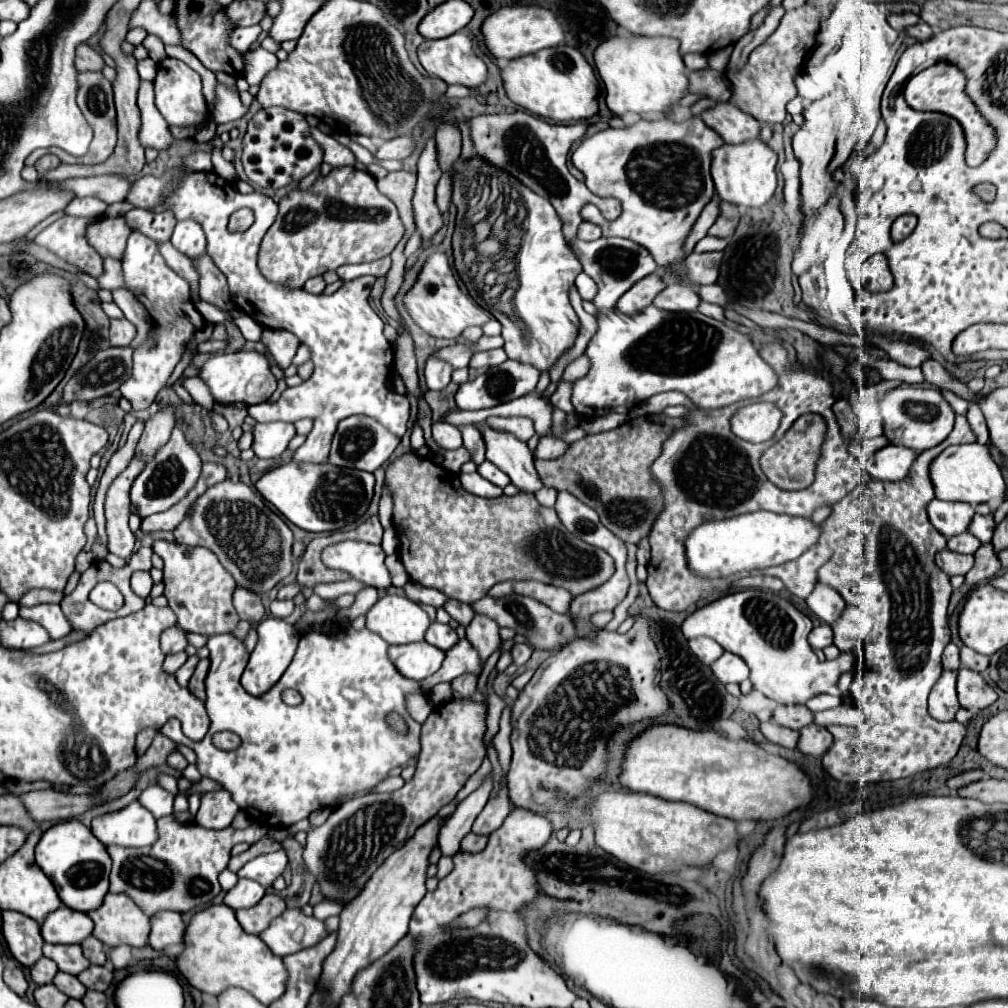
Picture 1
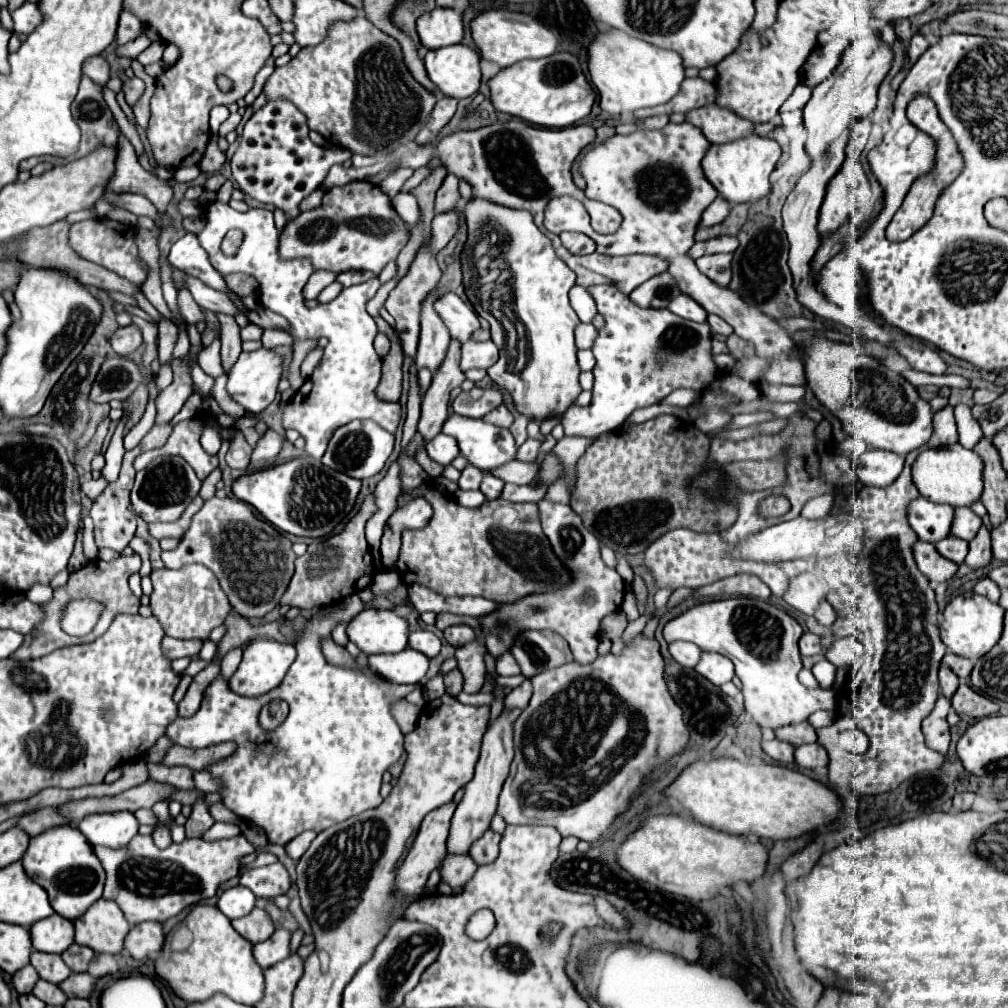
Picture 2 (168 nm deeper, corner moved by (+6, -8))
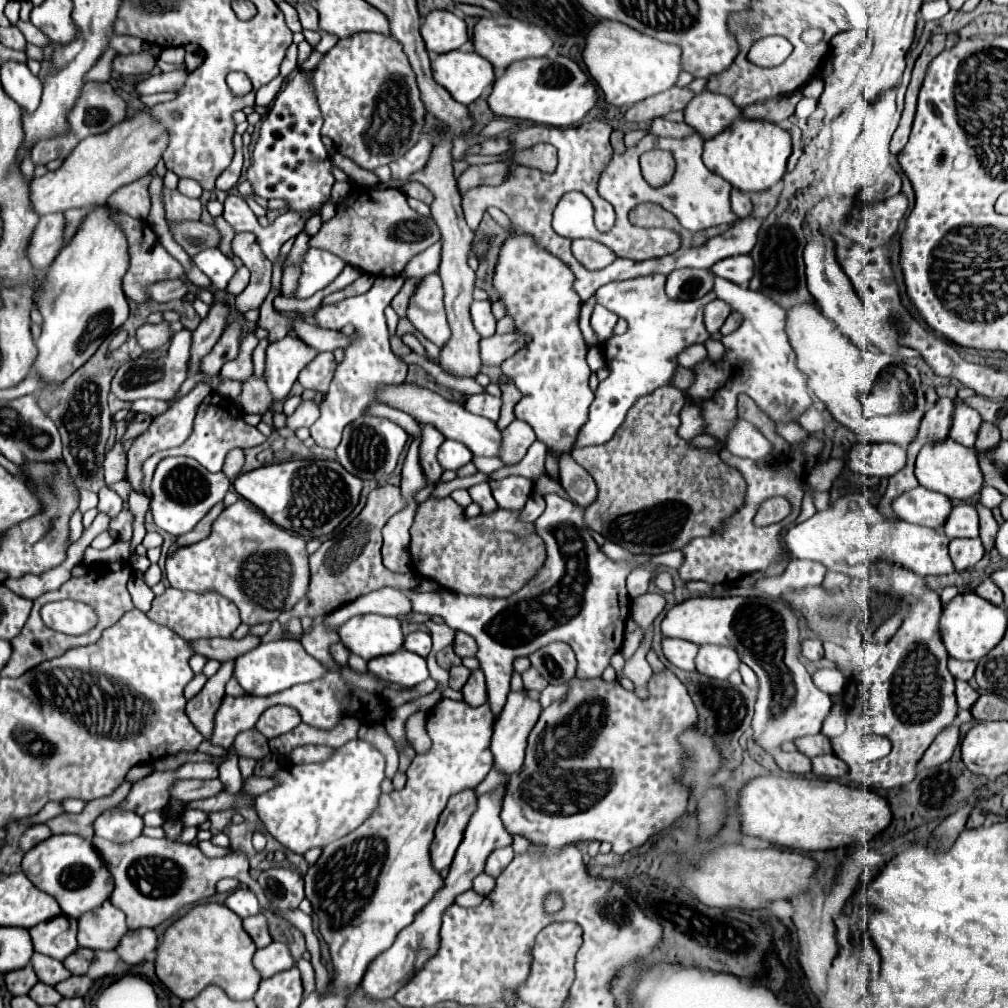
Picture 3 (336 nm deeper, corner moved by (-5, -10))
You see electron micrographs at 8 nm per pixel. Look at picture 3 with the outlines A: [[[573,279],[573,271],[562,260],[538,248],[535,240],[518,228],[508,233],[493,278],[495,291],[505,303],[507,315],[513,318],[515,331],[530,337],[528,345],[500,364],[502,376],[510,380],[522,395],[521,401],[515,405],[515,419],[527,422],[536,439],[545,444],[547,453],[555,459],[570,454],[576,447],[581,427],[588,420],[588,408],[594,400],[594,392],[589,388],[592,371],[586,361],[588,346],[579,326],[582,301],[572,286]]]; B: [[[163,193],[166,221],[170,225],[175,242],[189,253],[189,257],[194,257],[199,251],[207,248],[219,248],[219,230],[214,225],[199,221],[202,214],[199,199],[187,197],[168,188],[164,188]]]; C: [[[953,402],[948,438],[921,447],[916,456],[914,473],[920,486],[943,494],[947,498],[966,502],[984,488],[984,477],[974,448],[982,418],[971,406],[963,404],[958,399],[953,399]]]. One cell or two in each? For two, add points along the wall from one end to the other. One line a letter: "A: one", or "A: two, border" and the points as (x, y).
A: one
B: two, border (198, 221), (186, 220), (169, 224)
C: two, border (948, 438), (950, 437), (959, 443), (973, 447)

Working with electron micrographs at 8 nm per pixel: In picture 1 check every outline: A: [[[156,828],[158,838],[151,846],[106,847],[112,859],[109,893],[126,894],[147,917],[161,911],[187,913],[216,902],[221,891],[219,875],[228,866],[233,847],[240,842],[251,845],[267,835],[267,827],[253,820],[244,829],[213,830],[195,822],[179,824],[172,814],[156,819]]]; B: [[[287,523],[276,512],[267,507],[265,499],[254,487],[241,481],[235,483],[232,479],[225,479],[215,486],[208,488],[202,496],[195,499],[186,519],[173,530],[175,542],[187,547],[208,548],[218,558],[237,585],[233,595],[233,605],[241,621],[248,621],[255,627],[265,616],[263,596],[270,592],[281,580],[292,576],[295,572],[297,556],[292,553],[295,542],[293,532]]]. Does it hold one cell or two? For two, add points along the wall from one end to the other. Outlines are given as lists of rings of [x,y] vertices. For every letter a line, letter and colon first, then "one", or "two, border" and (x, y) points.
A: one
B: two, border (237, 587), (239, 586), (262, 596)

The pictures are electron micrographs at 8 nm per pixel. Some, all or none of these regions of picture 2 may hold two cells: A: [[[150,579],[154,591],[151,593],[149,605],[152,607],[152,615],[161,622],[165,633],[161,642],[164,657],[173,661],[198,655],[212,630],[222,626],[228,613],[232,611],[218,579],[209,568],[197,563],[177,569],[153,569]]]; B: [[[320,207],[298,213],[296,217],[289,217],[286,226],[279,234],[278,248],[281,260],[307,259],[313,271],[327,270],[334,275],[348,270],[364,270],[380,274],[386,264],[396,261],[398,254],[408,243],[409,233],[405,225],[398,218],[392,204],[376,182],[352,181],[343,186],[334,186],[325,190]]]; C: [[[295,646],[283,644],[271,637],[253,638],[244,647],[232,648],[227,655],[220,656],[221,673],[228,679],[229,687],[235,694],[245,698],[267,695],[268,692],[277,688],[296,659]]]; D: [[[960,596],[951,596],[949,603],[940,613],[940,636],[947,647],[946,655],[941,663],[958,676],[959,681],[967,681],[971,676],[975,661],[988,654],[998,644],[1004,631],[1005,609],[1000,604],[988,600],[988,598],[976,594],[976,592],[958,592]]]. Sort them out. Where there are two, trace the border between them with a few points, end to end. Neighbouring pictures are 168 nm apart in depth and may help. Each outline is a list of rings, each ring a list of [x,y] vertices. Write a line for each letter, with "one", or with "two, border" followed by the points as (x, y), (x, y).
A: two, border (165, 635), (183, 639), (197, 638), (203, 642)
B: one
C: two, border (243, 647), (239, 663), (228, 679)
D: two, border (947, 651), (951, 650), (957, 655), (968, 657), (974, 661)

